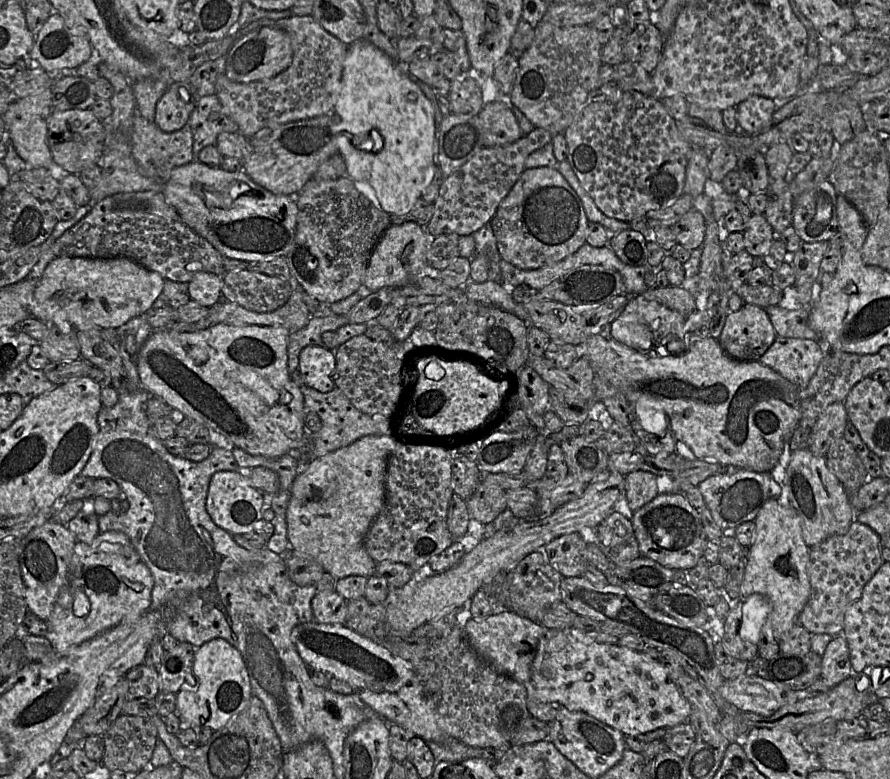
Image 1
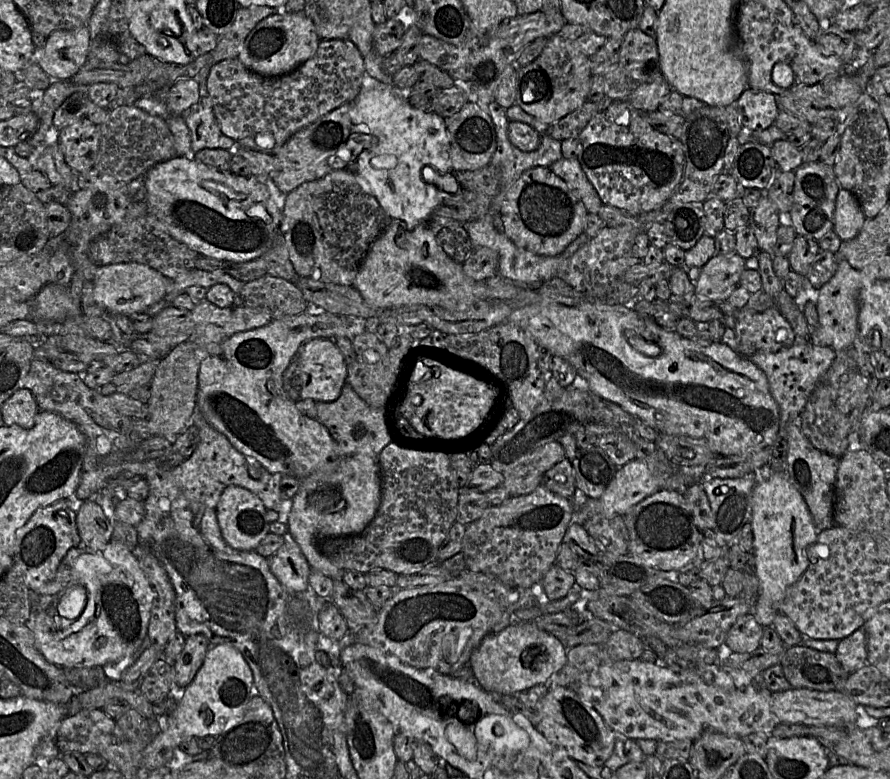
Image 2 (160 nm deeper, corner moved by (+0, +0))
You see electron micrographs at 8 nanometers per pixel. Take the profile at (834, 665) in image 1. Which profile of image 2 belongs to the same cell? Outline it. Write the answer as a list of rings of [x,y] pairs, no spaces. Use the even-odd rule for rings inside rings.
[[[857,629],[849,636],[841,639],[835,656],[848,673],[853,673],[868,664],[867,636],[864,629]]]

